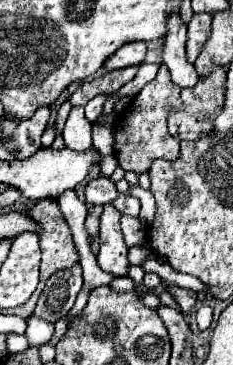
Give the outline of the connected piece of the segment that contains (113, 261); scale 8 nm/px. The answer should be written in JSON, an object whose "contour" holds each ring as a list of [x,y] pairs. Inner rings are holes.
{"contour":[[[112,204],[104,206],[100,216],[100,252],[98,266],[112,276],[128,276],[128,246],[120,232],[120,216]]]}

